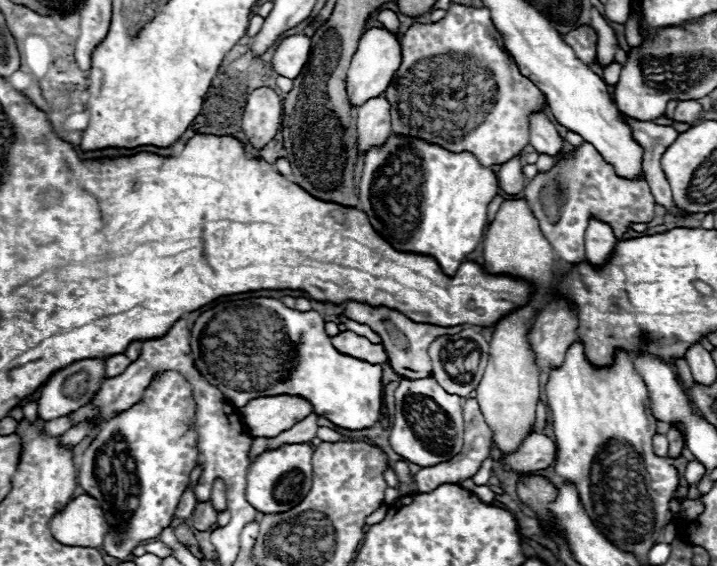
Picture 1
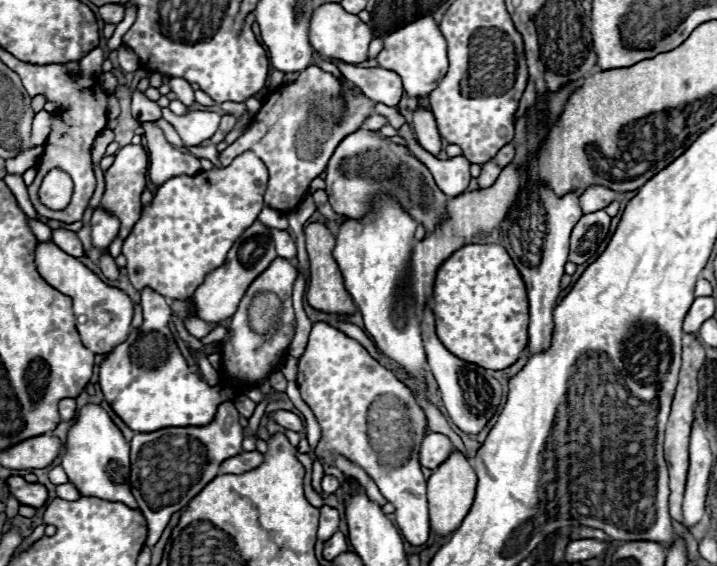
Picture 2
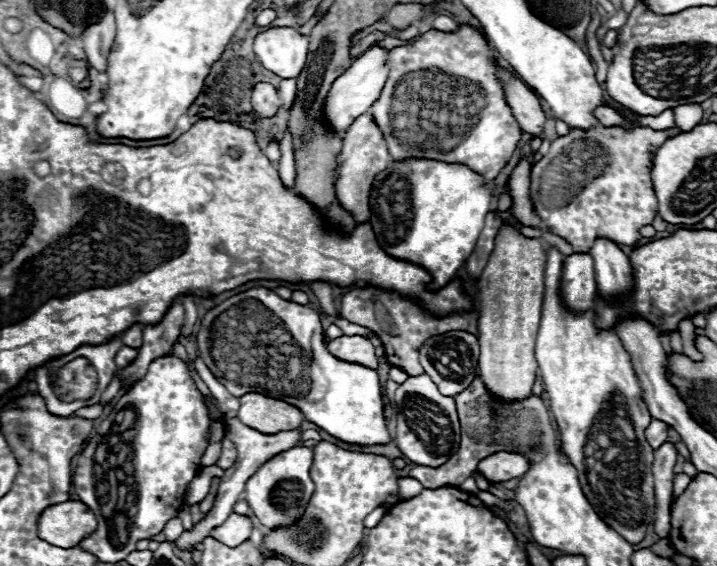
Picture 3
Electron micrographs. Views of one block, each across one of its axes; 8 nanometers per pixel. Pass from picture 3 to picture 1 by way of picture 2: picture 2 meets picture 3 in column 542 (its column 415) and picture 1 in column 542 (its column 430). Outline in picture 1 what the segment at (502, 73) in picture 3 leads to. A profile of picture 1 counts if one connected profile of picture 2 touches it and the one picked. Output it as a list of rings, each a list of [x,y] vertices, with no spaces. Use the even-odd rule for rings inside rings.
[[[544,112],[532,116],[530,120],[530,144],[540,152],[552,158],[560,158],[564,154],[564,140],[558,136],[554,124],[548,120]]]

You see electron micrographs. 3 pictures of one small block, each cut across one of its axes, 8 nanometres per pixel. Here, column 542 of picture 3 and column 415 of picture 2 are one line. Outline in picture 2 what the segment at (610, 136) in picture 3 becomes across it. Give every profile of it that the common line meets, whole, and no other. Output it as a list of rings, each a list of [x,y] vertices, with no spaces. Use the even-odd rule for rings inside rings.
[[[360,128],[346,136],[326,168],[326,194],[336,214],[360,220],[368,216],[380,194],[388,194],[398,202],[418,224],[424,226],[426,234],[434,232],[446,214],[446,194],[434,184],[428,168],[408,152],[406,146],[392,142],[388,136]],[[414,194],[414,200],[412,200]]]

